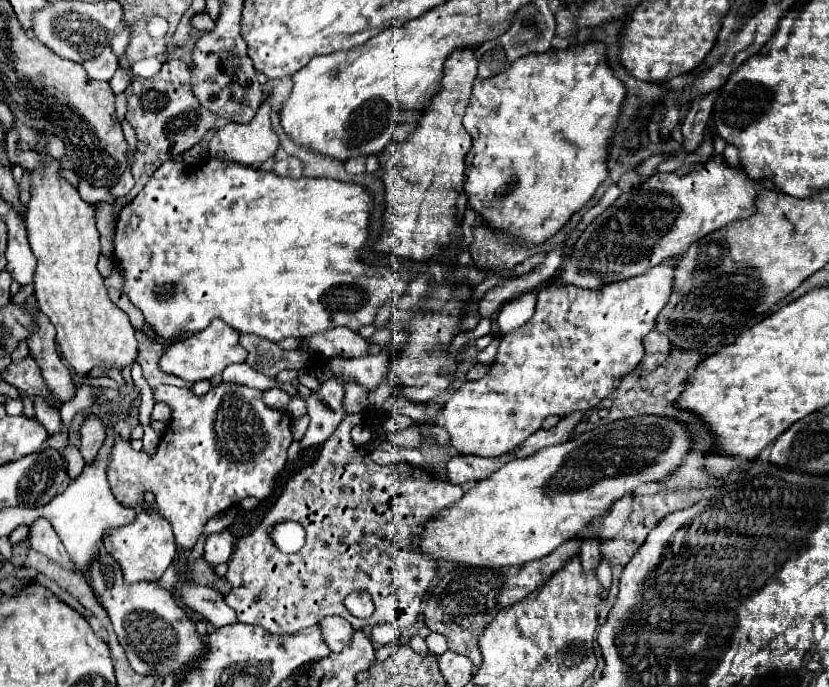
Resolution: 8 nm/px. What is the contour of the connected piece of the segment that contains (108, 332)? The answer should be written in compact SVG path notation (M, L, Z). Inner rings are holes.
M35 130L35 132L37 132L37 146L35 146L33 150L41 156L41 162L39 162L39 166L33 168L33 172L31 172L31 200L29 200L27 210L25 210L25 230L27 230L29 246L31 246L33 254L35 254L35 258L37 258L37 270L35 270L35 278L33 278L33 294L35 294L35 298L37 298L37 306L39 306L39 310L51 320L51 324L55 326L55 330L57 330L57 344L59 344L59 348L61 348L63 358L65 358L67 364L73 368L73 372L77 372L77 374L81 374L81 376L89 376L89 372L91 372L93 368L101 368L101 370L123 370L123 368L131 368L131 364L137 362L137 340L135 340L135 330L133 330L133 326L129 324L127 314L125 314L123 310L119 310L119 308L109 300L107 288L105 288L103 278L101 278L101 274L99 274L99 270L97 270L97 258L99 258L99 232L97 232L97 228L95 228L93 206L87 204L85 200L81 200L77 188L71 186L71 182L67 182L67 180L61 176L61 168L63 168L61 162L55 160L55 158L51 158L51 156L47 154L47 138L45 138L45 132L43 132L43 130Z

